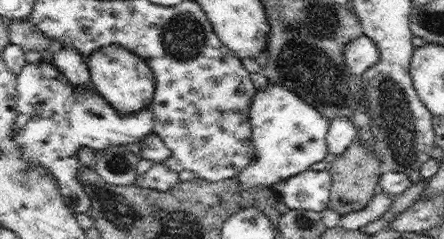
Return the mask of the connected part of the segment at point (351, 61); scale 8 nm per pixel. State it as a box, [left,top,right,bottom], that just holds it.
[345,33,379,78]

